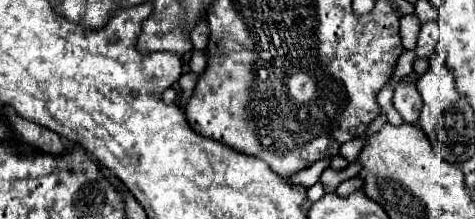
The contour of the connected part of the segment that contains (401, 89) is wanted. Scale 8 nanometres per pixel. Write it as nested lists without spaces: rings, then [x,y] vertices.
[[[401,81],[395,87],[393,105],[401,113],[401,117],[403,117],[405,123],[409,123],[409,125],[417,125],[419,123],[419,113],[421,113],[423,101],[421,101],[421,95],[417,93],[417,89],[415,89],[413,83],[409,85],[409,83]]]

